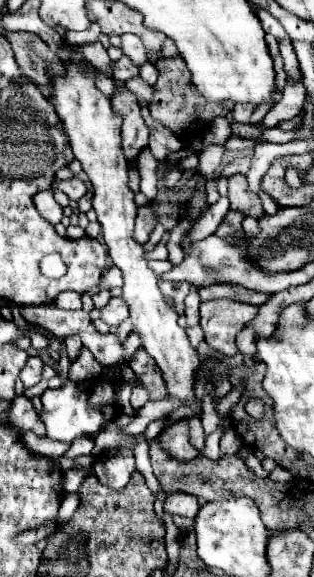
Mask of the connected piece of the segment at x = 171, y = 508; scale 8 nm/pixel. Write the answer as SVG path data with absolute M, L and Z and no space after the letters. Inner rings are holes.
M171 492L171 496L165 498L165 510L171 516L185 516L185 518L195 518L199 512L199 502L195 500L197 496L189 496L185 492Z

